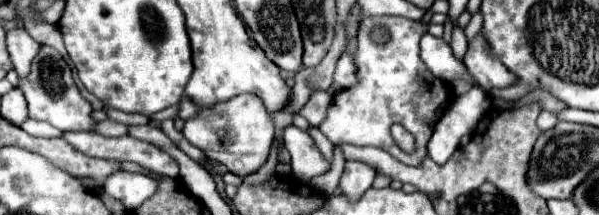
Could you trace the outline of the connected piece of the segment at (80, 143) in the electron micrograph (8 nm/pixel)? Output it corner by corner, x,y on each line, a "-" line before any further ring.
62,133
74,149
82,151
90,157
100,159
116,159
116,161
134,161
150,173
166,175
176,178
179,175
179,166
170,155
166,155
156,145
134,137
102,137
98,133

